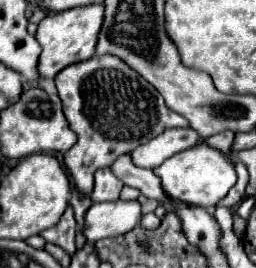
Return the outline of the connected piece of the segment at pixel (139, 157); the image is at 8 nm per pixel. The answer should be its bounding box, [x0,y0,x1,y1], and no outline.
[130,129,200,169]

